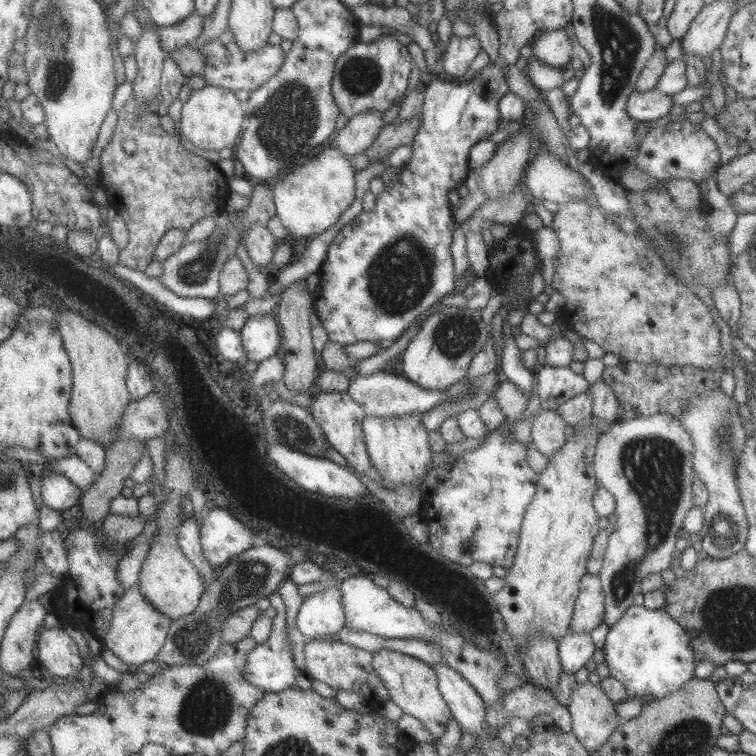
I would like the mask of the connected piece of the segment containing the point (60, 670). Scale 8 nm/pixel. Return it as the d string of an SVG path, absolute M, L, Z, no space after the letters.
M64 627L40 630L36 658L58 680L79 678L83 666L78 645Z

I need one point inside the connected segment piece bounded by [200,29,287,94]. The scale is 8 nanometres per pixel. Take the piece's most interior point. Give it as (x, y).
(225, 67)

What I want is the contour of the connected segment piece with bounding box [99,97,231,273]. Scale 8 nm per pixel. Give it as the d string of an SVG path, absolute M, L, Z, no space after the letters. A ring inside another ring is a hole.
M131 97L120 111L117 112L117 125L108 144L100 155L100 187L107 194L107 200L119 212L127 224L129 232L128 244L120 251L119 263L122 266L144 273L146 266L154 259L154 253L160 239L172 229L188 231L202 218L219 215L227 204L231 194L228 188L227 176L220 170L216 157L205 158L197 156L180 143L176 133L169 134L160 126L160 116L152 109L143 110ZM130 140L136 144L132 154L124 151L124 141Z

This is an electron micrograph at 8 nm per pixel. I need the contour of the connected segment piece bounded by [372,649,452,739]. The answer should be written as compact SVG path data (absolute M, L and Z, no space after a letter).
M380 649L373 653L372 664L384 686L389 690L390 700L402 709L403 714L409 714L420 720L437 739L445 735L448 720L452 716L439 691L438 677L432 665L388 649Z

